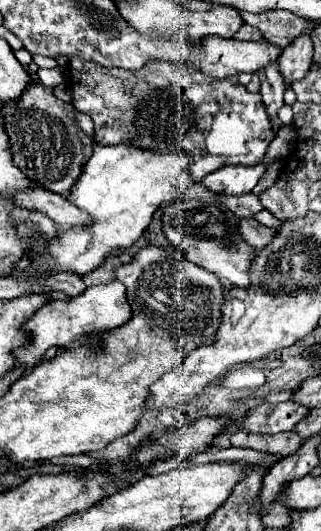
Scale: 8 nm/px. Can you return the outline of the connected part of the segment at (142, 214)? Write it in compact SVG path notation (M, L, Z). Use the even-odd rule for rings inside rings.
M95 144L91 160L67 196L69 202L91 214L93 224L73 226L65 232L59 232L59 238L49 242L49 256L33 256L25 276L45 278L59 270L77 272L83 276L95 270L111 250L131 246L149 226L153 212L163 202L175 202L179 194L193 184L195 182L189 172L189 156L185 152L179 156L175 152L149 152L135 148L133 144Z

